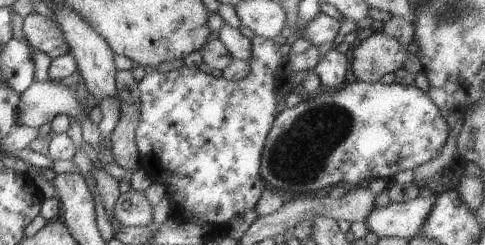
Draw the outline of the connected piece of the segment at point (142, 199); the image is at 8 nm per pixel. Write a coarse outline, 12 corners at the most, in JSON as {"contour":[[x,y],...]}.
{"contour":[[130,188],[114,208],[123,226],[152,224],[152,204],[144,192]]}

